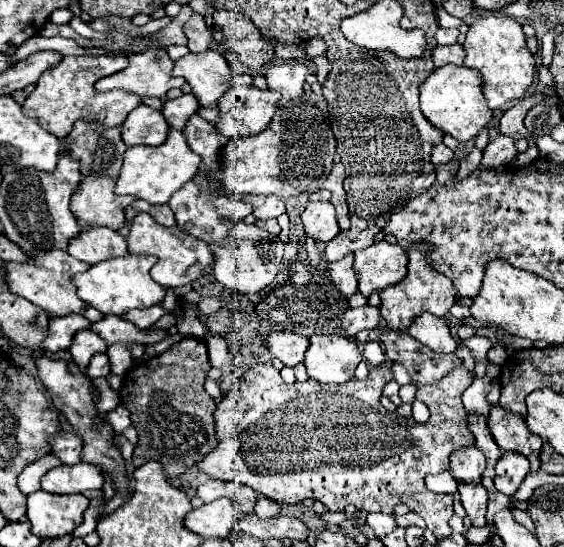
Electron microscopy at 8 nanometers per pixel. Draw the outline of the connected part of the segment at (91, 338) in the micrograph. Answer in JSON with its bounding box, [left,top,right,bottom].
[69,329,107,367]

